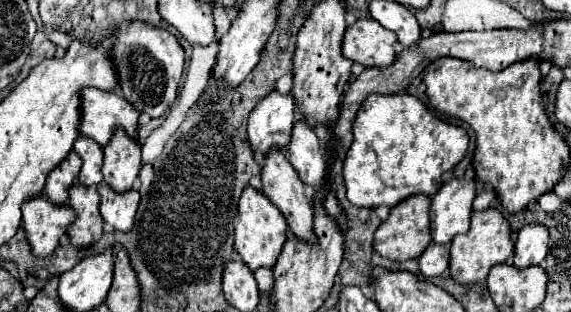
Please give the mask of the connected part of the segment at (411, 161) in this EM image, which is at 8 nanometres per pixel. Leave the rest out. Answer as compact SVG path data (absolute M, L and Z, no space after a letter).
M397 93L397 95L371 95L365 99L361 109L357 111L357 117L353 121L353 143L347 151L343 175L347 185L347 197L357 207L379 207L389 205L395 207L403 199L425 193L433 197L437 189L443 185L443 173L451 171L467 153L469 135L463 127L455 127L451 123L441 121L435 117L417 97L409 93Z

